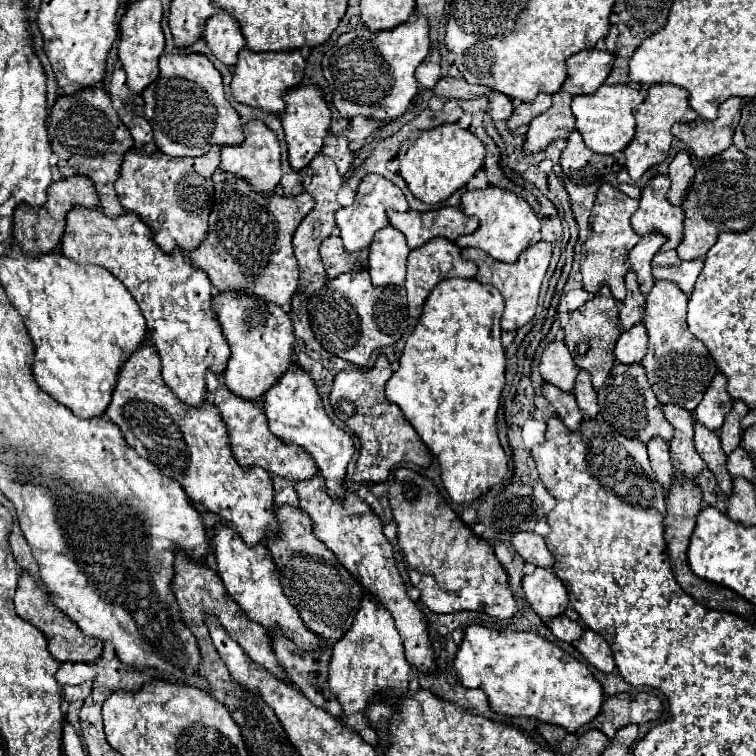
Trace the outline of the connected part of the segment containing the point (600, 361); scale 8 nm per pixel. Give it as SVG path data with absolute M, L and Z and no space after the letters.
M602 287L594 299L586 301L580 309L570 313L570 321L566 325L566 345L570 349L570 355L574 359L574 363L588 371L592 375L592 387L600 389L602 383L606 381L606 377L610 375L616 359L614 359L614 345L616 339L620 337L620 317L618 317L618 309L616 309L616 299L612 297L608 287Z

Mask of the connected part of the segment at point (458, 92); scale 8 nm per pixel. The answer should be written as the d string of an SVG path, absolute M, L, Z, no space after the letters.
M442 77L432 89L438 97L446 99L480 99L492 93L494 89L484 87L484 85L470 85L466 79L456 79L456 77Z

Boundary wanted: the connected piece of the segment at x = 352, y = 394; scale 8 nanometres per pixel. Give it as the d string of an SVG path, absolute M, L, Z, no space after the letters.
M378 355L372 369L346 369L334 377L330 401L338 419L346 417L346 425L360 439L360 457L356 463L356 481L384 483L388 471L406 459L406 449L412 439L418 439L416 431L404 419L402 411L384 397L384 385L390 379L392 369L386 355Z

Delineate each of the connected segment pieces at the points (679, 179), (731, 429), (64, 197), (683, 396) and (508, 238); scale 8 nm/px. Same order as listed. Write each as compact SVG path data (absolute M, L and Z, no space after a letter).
M680 151L674 161L670 163L670 181L672 181L672 187L668 191L668 201L676 207L682 207L682 201L684 201L684 193L688 191L690 183L692 183L692 175L694 175L694 167L692 167L692 161L690 161L690 155L686 151Z
M734 401L732 411L726 415L724 425L720 429L720 439L722 439L722 449L726 453L732 453L736 447L740 447L740 421L750 409L746 407L744 401Z
M74 175L68 179L60 179L48 187L48 201L42 207L28 207L28 205L18 205L14 209L14 241L28 253L28 255L42 255L54 249L62 235L64 235L64 225L66 225L66 213L76 207L98 207L98 195L94 189L94 183L86 175Z
M668 281L654 283L652 291L646 295L644 325L648 329L650 345L646 357L642 359L642 365L646 369L652 391L662 405L674 403L686 411L694 411L716 375L716 365L704 343L688 331L686 305L688 297L680 291L680 287Z
M498 187L466 191L462 195L462 211L464 211L464 215L476 215L480 219L480 225L472 235L462 235L460 239L456 239L456 245L460 249L464 249L464 247L482 249L496 261L516 263L520 253L530 247L532 237L540 231L538 217L530 209L530 205L524 199L520 199L518 195L498 189Z

